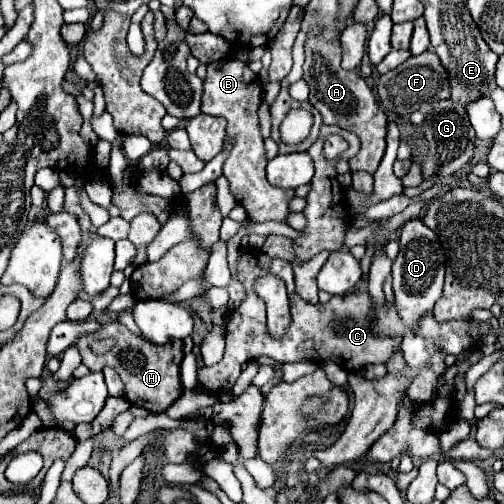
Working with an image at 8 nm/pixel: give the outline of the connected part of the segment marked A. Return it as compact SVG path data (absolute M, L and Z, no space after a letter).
M314 33L308 37L306 61L304 61L304 81L310 87L308 101L320 111L322 121L326 125L338 125L360 137L362 149L350 161L352 171L364 169L368 173L374 173L386 151L386 127L388 127L386 113L378 105L378 99L366 85L364 77L358 71L344 71L340 67L340 59L342 59L342 51L338 39L332 43L324 43Z

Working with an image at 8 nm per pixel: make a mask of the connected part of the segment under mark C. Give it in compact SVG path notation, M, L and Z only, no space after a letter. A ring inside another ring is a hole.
M246 249L240 251L238 265L236 265L236 279L244 285L246 299L230 311L228 323L226 323L226 353L220 363L214 367L202 367L198 371L198 383L204 391L220 395L228 393L236 379L240 377L240 367L242 363L254 361L262 355L268 355L276 359L278 363L288 363L288 361L312 361L312 363L324 363L324 361L334 361L346 371L360 371L370 363L382 363L386 365L388 359L396 349L400 349L400 339L406 333L406 327L396 311L396 303L384 303L376 307L372 303L370 293L360 291L360 293L350 293L350 295L336 295L332 297L326 305L310 305L300 299L294 291L294 275L292 275L292 263L264 255L262 249ZM274 273L286 281L288 287L288 299L290 299L290 315L292 323L288 331L276 339L268 335L266 327L266 313L264 313L264 303L254 295L252 283L256 277ZM370 311L376 311L376 319L370 317Z

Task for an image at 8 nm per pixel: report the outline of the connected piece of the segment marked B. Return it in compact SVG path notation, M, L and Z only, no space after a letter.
M226 57L218 63L208 65L208 73L204 79L204 93L202 93L202 113L224 117L228 121L226 135L232 139L232 149L224 161L224 177L230 183L230 191L240 203L248 217L254 223L260 221L284 221L288 215L288 201L294 197L294 191L276 189L266 181L266 151L264 139L260 135L258 125L258 107L262 103L262 83L256 73L248 67L248 63Z

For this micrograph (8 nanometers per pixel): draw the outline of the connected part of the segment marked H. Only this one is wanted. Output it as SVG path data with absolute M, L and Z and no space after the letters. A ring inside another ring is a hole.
M118 321L108 323L102 327L102 331L92 333L92 335L84 335L78 339L76 343L82 351L82 363L90 369L90 371L102 371L104 367L112 367L116 369L116 373L120 375L120 379L126 385L126 399L136 405L136 407L144 407L150 413L162 413L166 411L184 391L182 383L180 383L180 363L184 359L184 351L178 349L178 371L176 371L176 351L172 347L172 343L168 345L152 345L150 341L130 333L124 325L120 325ZM98 339L114 339L114 347L108 353L96 355L90 349L92 341Z

